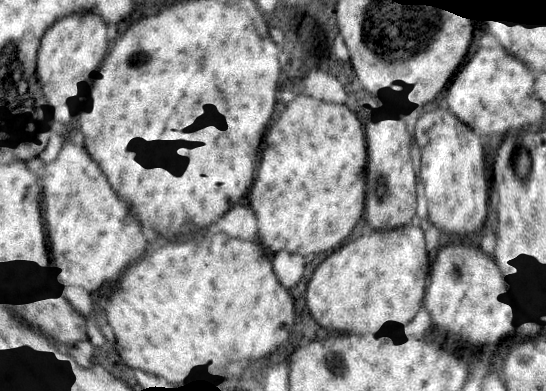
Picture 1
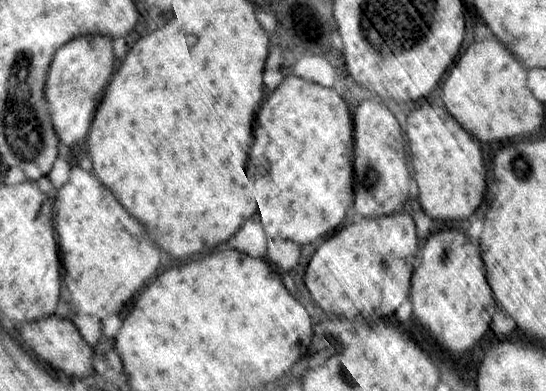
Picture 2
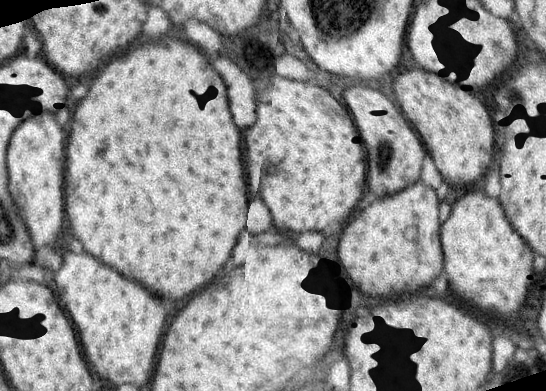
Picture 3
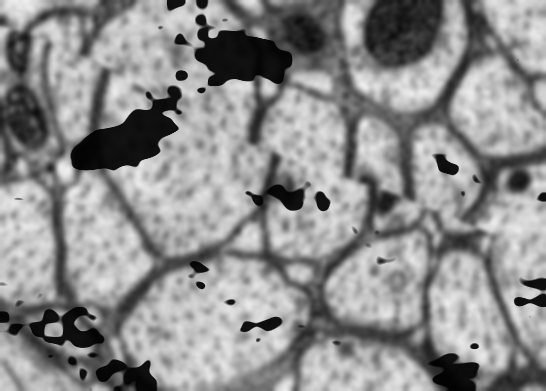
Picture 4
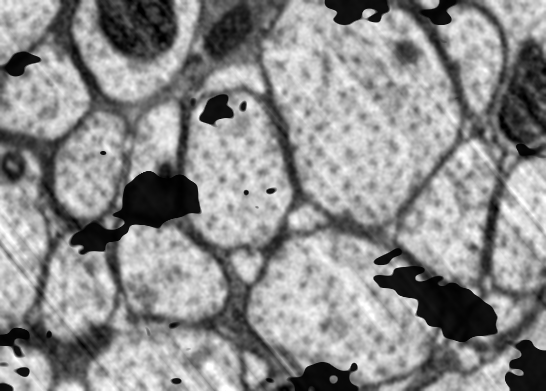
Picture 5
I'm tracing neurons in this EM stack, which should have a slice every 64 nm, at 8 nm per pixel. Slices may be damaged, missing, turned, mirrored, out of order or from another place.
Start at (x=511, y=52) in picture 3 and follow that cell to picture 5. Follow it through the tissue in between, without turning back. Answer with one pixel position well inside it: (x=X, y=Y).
(x=44, y=95)

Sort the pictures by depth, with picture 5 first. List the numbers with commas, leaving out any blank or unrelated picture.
5, 1, 2, 4, 3

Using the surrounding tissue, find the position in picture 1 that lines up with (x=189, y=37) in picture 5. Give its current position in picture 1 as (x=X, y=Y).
(x=349, y=35)

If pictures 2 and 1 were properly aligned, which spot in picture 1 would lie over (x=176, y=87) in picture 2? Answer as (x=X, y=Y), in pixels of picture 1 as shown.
(x=168, y=76)

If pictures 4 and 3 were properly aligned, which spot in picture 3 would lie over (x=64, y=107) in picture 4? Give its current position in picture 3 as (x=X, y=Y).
(x=32, y=194)

